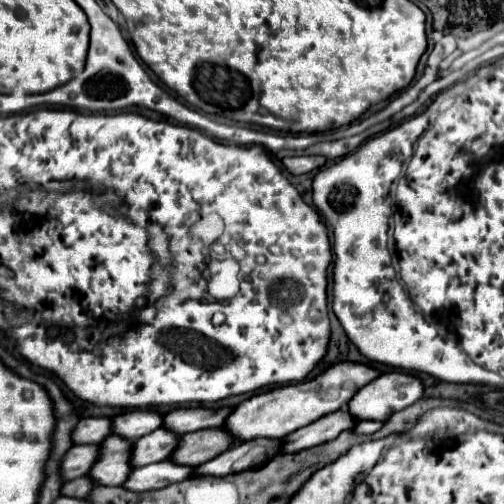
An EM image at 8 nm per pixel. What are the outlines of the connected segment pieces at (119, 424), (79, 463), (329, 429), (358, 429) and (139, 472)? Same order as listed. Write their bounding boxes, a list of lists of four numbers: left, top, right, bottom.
[[112,409,164,441],[62,445,100,481],[284,409,356,453],[354,421,382,435],[124,461,194,491]]

